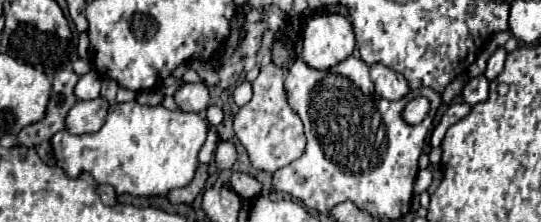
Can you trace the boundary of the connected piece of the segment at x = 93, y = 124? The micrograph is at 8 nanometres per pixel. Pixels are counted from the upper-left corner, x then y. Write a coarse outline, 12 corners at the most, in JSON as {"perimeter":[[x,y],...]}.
{"perimeter":[[79,100],[65,118],[71,134],[91,134],[107,116],[107,102]]}

